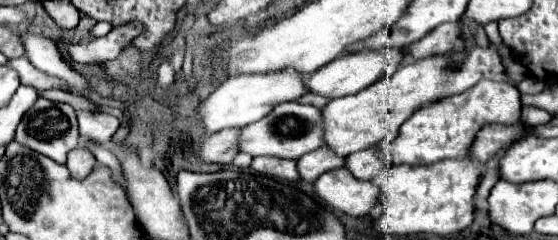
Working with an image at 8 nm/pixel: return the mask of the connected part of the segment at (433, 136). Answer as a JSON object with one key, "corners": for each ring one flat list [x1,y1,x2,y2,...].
{"corners":[[481,80,477,86,469,88,465,94,453,98,443,98,433,106,417,110,393,142,381,142,377,148,383,158,389,158,391,164,433,164,445,158,465,158,485,124,505,124,513,126,521,122,521,100,519,90,505,82]]}

